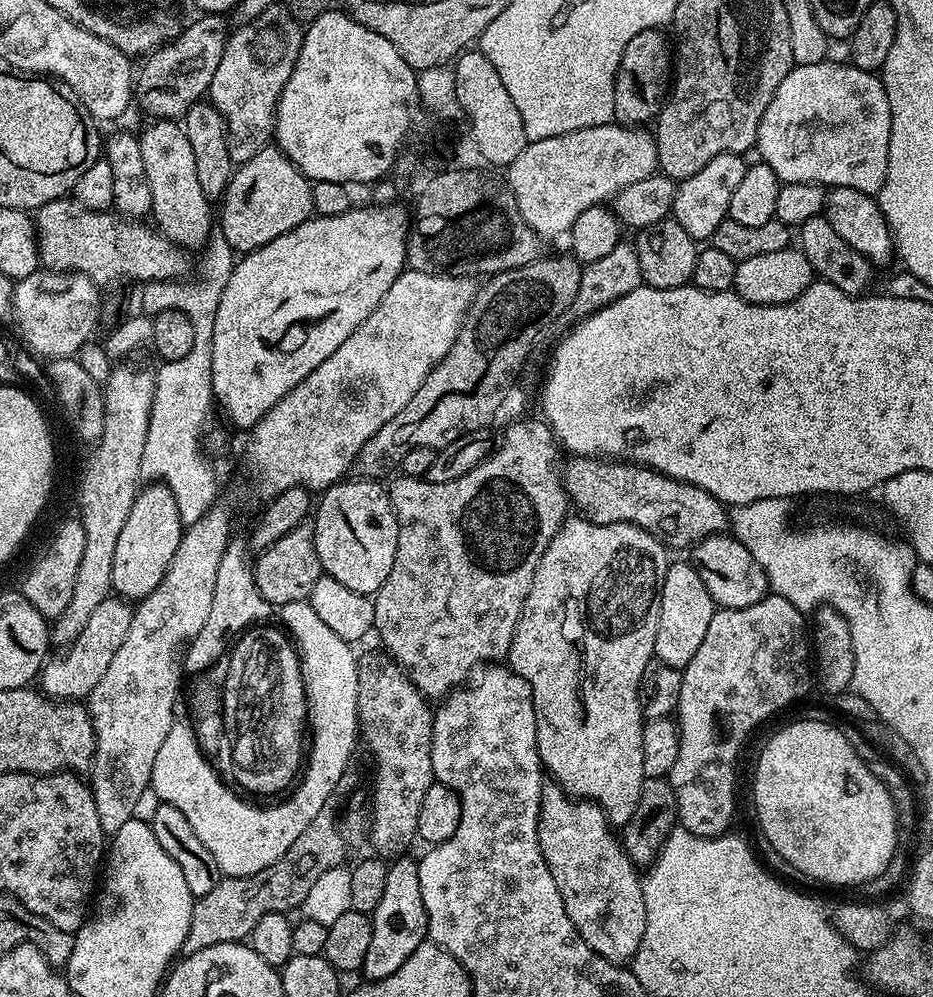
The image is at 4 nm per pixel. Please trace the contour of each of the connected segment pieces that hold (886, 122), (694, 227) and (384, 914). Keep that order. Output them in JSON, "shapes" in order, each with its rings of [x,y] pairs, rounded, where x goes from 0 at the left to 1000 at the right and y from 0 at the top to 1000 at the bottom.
{"shapes":[[[[885,59],[876,64],[855,64],[845,71],[842,78],[838,78],[838,86],[834,86],[834,90],[830,90],[830,98],[825,98],[825,106],[821,106],[821,114],[817,114],[817,122],[812,126],[812,134],[810,135],[809,151],[815,152],[814,159],[821,166],[825,166],[825,171],[830,171],[830,175],[839,184],[878,185],[886,187],[889,190],[910,189],[938,198],[950,183],[950,166],[954,150],[954,122],[956,121],[954,118],[954,98],[950,98],[946,79],[940,73],[925,72],[909,62],[906,64],[892,63],[891,59]]],[[[779,152],[770,154],[748,175],[740,175],[740,179],[728,182],[725,186],[725,198],[720,204],[720,217],[747,243],[758,242],[770,231],[774,222],[780,220],[780,208],[782,198],[787,196],[787,191],[791,188],[791,183],[795,183],[795,175],[800,175],[802,164],[796,155]]],[[[434,857],[416,867],[414,893],[397,917],[397,953],[392,953],[392,965],[388,972],[391,984],[418,981],[418,977],[422,977],[422,973],[427,973],[427,969],[431,969],[431,965],[435,965],[435,961],[439,961],[439,957],[456,946],[459,938],[459,918],[457,909],[452,909],[452,893],[448,889],[448,866],[439,860]]]]}

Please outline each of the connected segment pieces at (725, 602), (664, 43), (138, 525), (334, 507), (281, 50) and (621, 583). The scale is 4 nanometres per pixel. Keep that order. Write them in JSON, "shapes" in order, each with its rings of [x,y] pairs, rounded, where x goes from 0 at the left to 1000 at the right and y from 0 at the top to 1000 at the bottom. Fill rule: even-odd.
{"shapes":[[[[783,536],[759,538],[747,544],[740,554],[741,565],[748,572],[748,580],[761,592],[761,600],[772,610],[798,610],[808,608],[814,602],[824,597],[825,591],[821,572],[812,568],[812,560],[800,552],[794,542]]],[[[706,28],[688,30],[688,34],[680,34],[671,46],[660,68],[658,82],[659,119],[670,126],[690,126],[702,121],[712,107],[713,99],[718,91],[718,77],[722,72],[722,52],[718,40]]],[[[163,483],[151,488],[122,551],[120,594],[137,604],[156,601],[174,580],[178,580],[178,572],[191,552],[191,544],[197,539],[198,529],[191,514],[191,504],[178,486]]],[[[370,479],[346,490],[337,510],[337,546],[346,577],[362,580],[367,588],[384,596],[399,598],[422,568],[427,524],[415,488],[399,479],[380,480]]],[[[304,6],[281,10],[277,18],[256,25],[244,36],[238,62],[234,62],[234,70],[229,70],[221,96],[240,119],[250,165],[262,164],[272,158],[277,150],[288,147],[296,130],[296,107],[319,62],[325,41],[323,21]]],[[[629,520],[621,521],[606,522],[585,556],[581,556],[542,666],[564,680],[570,693],[574,751],[586,777],[610,798],[640,806],[652,817],[653,826],[667,828],[680,816],[692,781],[688,772],[688,732],[692,723],[686,713],[686,685],[688,672],[703,656],[701,640],[718,554],[678,526],[637,526]]]]}

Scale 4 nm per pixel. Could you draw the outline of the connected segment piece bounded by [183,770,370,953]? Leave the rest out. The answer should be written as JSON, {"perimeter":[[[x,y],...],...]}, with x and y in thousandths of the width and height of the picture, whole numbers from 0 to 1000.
{"perimeter":[[[380,772],[369,774],[337,824],[332,824],[332,828],[319,837],[315,849],[311,849],[311,853],[307,853],[298,865],[285,869],[285,873],[277,873],[277,877],[240,879],[229,893],[225,893],[225,897],[209,900],[196,954],[211,955],[235,947],[265,944],[272,929],[277,929],[277,924],[284,917],[309,917],[312,911],[320,912],[328,897],[332,897],[332,889],[337,889],[337,885],[341,885],[349,873],[374,866],[373,850],[377,847],[377,838],[385,832],[389,822],[391,825],[395,806],[397,790],[392,782],[390,786],[389,776]]]}

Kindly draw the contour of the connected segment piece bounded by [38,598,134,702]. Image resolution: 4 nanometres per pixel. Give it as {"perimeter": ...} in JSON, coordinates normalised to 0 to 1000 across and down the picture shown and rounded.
{"perimeter":[[[129,600],[105,604],[101,616],[96,616],[92,623],[92,628],[88,628],[88,636],[84,636],[84,640],[72,647],[70,654],[73,655],[69,659],[57,657],[43,671],[41,686],[47,697],[74,704],[86,704],[95,698],[101,688],[109,684],[109,676],[114,676],[122,656],[126,656],[126,648],[131,648],[135,635],[139,633],[143,613],[143,607]]]}

